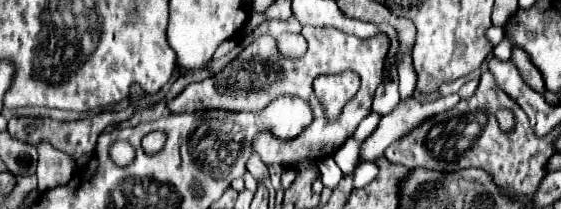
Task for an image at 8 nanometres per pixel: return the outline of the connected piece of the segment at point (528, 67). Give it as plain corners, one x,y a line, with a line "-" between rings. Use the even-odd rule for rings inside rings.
517,46
517,48
513,48
513,56
511,56
511,60
513,60
515,66
519,68
523,80
525,80
535,92
543,94
543,92
545,92
543,76
541,76
541,72
539,72
539,68
535,68
535,64
527,58
527,52
525,52
523,48

